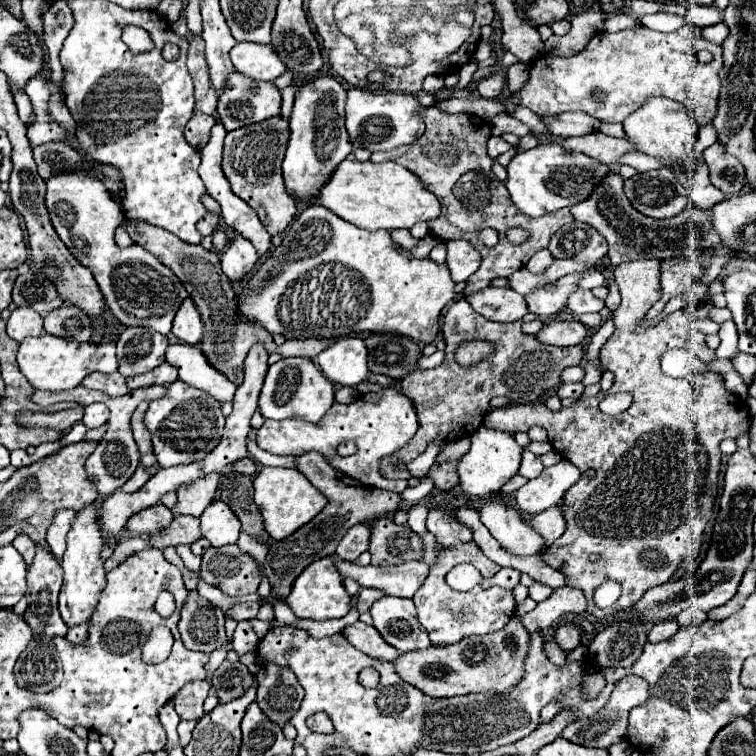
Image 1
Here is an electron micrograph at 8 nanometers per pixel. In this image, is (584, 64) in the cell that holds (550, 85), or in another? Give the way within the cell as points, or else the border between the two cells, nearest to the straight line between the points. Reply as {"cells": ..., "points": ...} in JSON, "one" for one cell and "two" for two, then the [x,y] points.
{"cells":"one","points":[[549,83]]}

